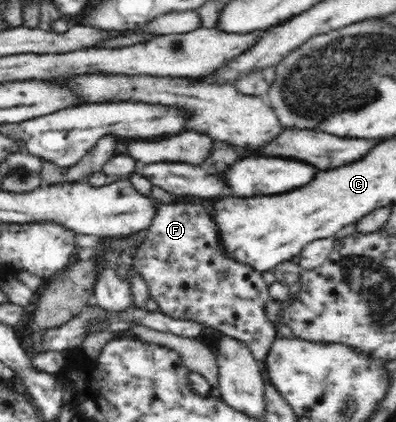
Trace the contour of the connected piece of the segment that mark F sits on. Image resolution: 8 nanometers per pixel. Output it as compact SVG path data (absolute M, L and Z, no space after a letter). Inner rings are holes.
M160 201L157 205L155 216L152 223L146 230L146 235L142 242L136 247L134 251L132 264L133 269L137 271L144 279L150 290L151 299L159 306L160 312L164 315L175 319L186 319L187 321L196 321L202 323L206 328L214 328L214 330L220 330L223 335L238 339L251 350L253 357L263 365L266 361L266 355L272 347L272 342L276 339L276 325L272 324L268 318L266 318L266 303L270 301L269 286L265 283L265 279L260 271L256 271L253 267L238 263L235 259L230 259L224 252L223 247L219 244L219 235L217 225L214 223L213 217L210 214L209 204L206 202L200 202L198 204L193 203L171 203L163 204Z

